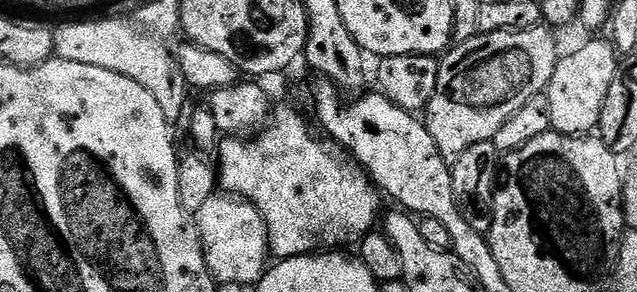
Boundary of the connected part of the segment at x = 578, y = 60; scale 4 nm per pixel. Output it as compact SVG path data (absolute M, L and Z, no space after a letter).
M592 37L589 43L582 44L577 51L572 51L569 55L561 54L548 82L546 94L550 105L552 130L560 135L587 136L600 126L606 92L610 89L610 81L614 81L618 73L618 54L607 38L596 38L600 37Z

